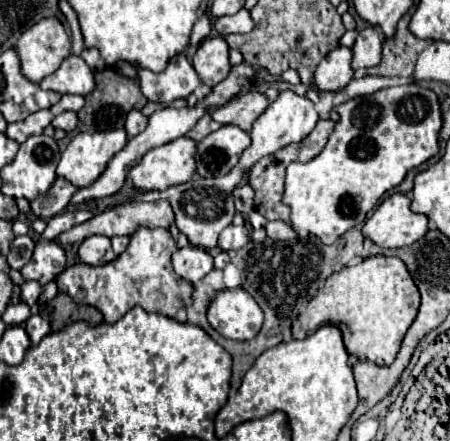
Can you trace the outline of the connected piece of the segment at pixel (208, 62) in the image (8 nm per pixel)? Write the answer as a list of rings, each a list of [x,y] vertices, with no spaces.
[[[224,36],[206,38],[200,44],[200,48],[192,60],[192,66],[204,84],[208,84],[208,86],[220,84],[232,70],[230,46],[228,46],[226,38]]]

